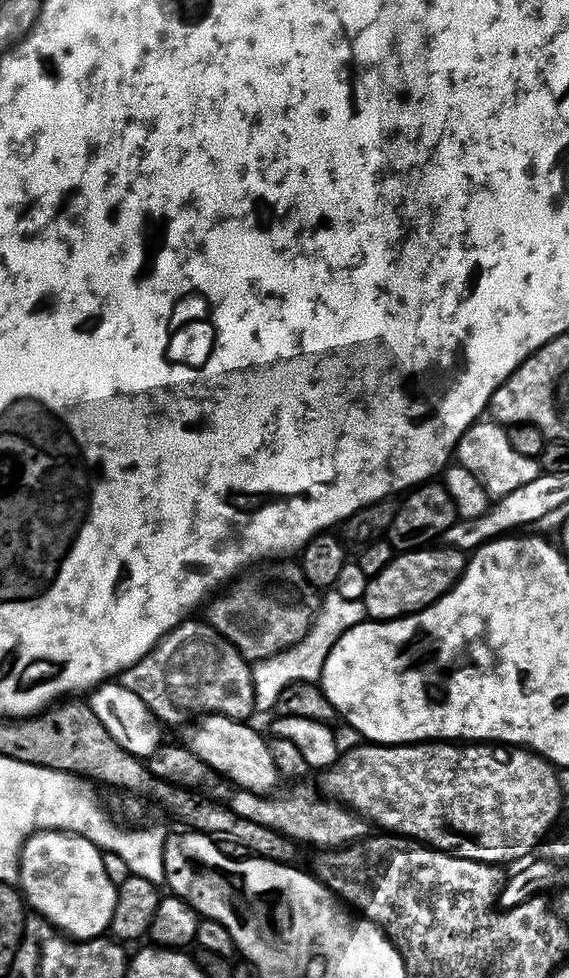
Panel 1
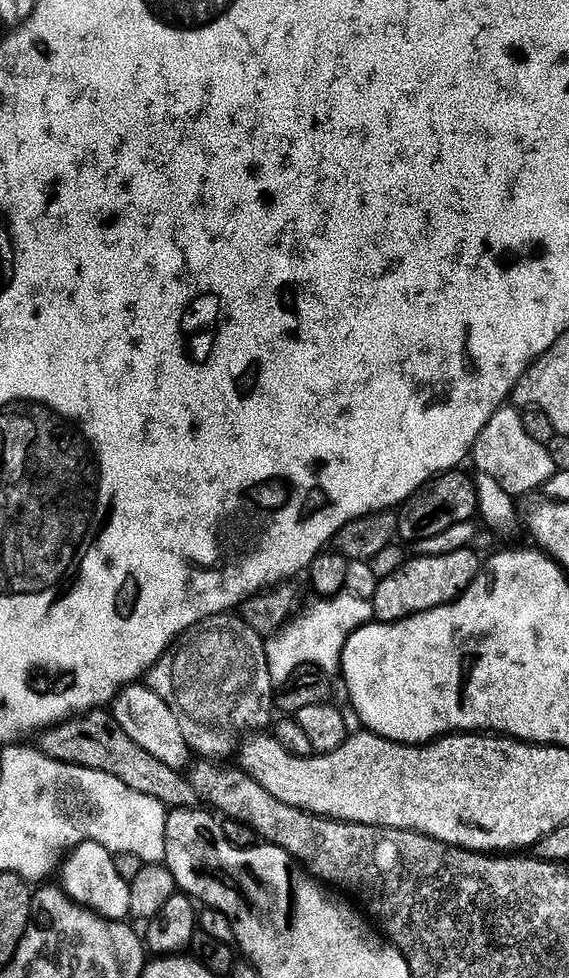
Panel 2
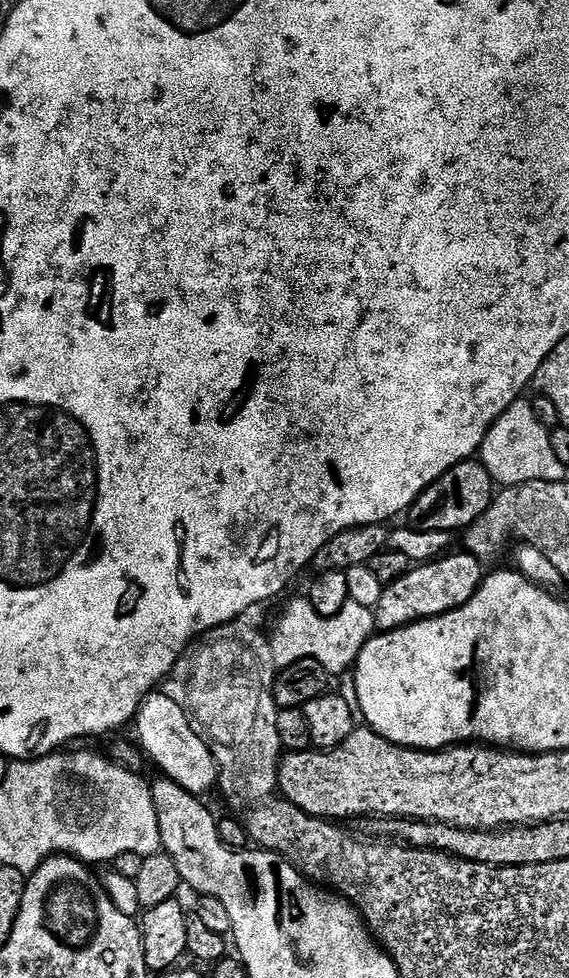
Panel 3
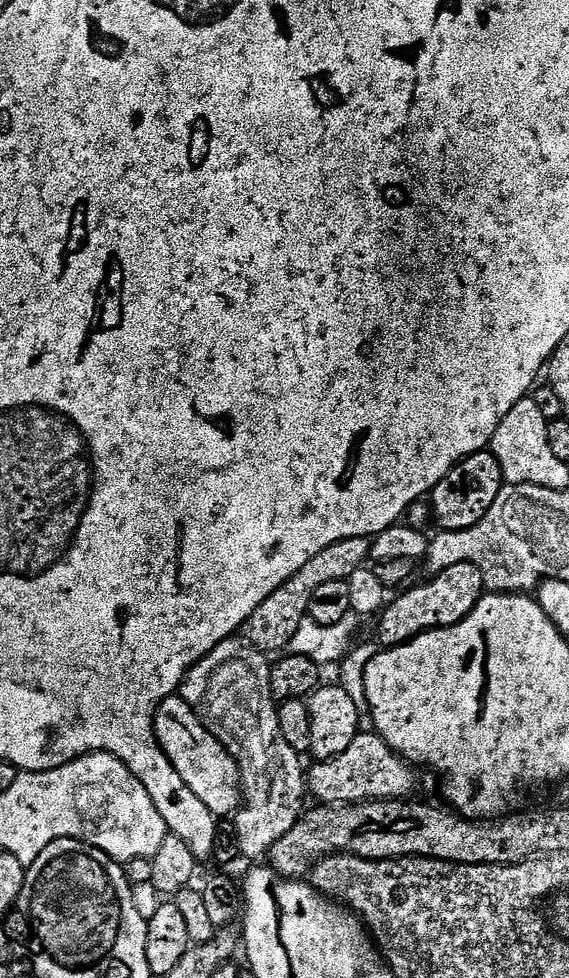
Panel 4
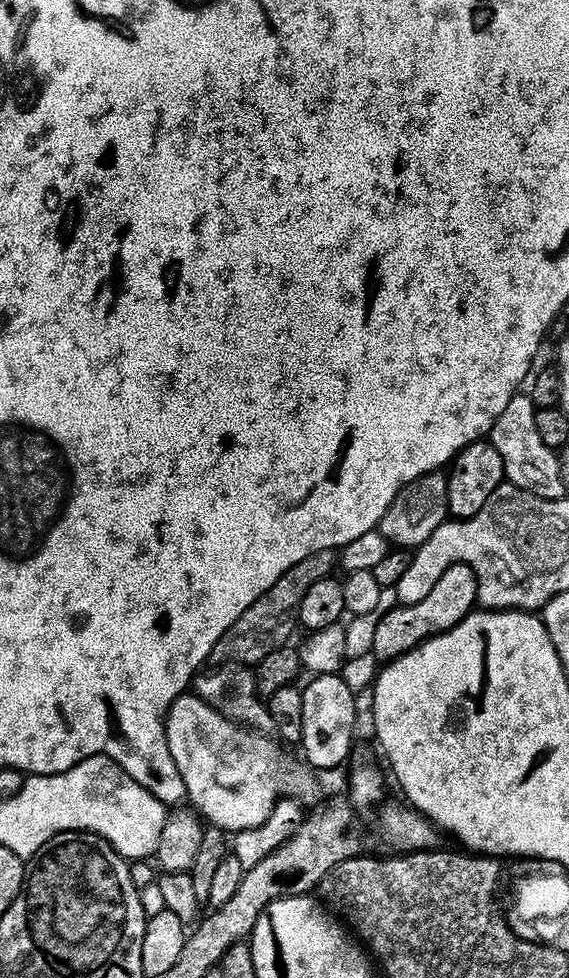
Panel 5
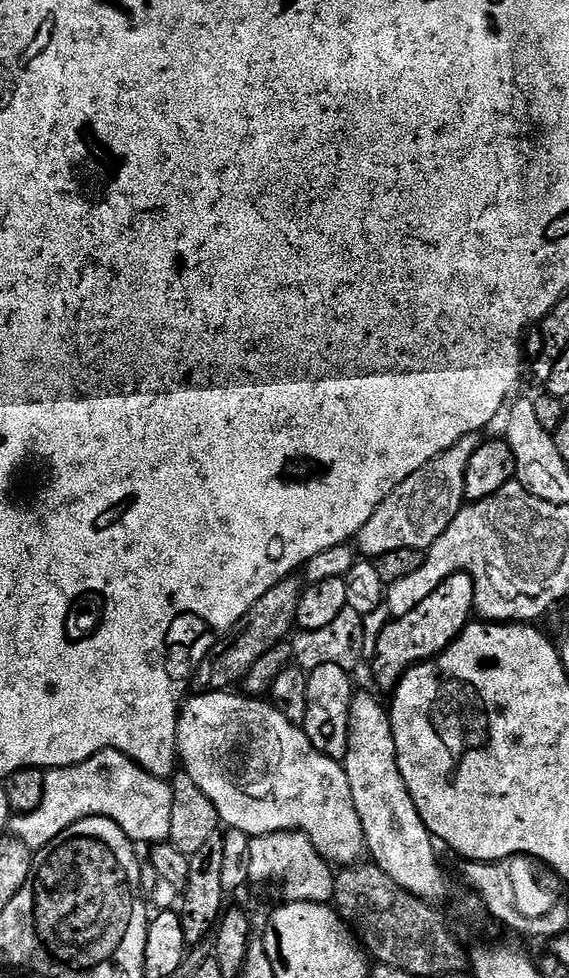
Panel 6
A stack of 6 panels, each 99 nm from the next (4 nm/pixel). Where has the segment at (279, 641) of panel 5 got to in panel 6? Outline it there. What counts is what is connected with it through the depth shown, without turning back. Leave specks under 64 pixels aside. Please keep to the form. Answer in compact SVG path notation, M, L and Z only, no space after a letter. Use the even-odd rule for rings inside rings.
M296 574L288 576L278 586L269 590L248 612L239 629L239 632L241 631L240 637L237 640L229 639L227 641L229 644L225 643L219 649L221 652L217 660L215 658L209 659L196 669L195 683L197 685L200 683L199 687L204 690L228 690L239 685L250 670L250 666L254 666L254 662L258 662L258 658L262 658L262 654L266 654L266 650L270 650L275 644L285 643L289 639L296 624L296 611L300 605L301 595L302 580Z

